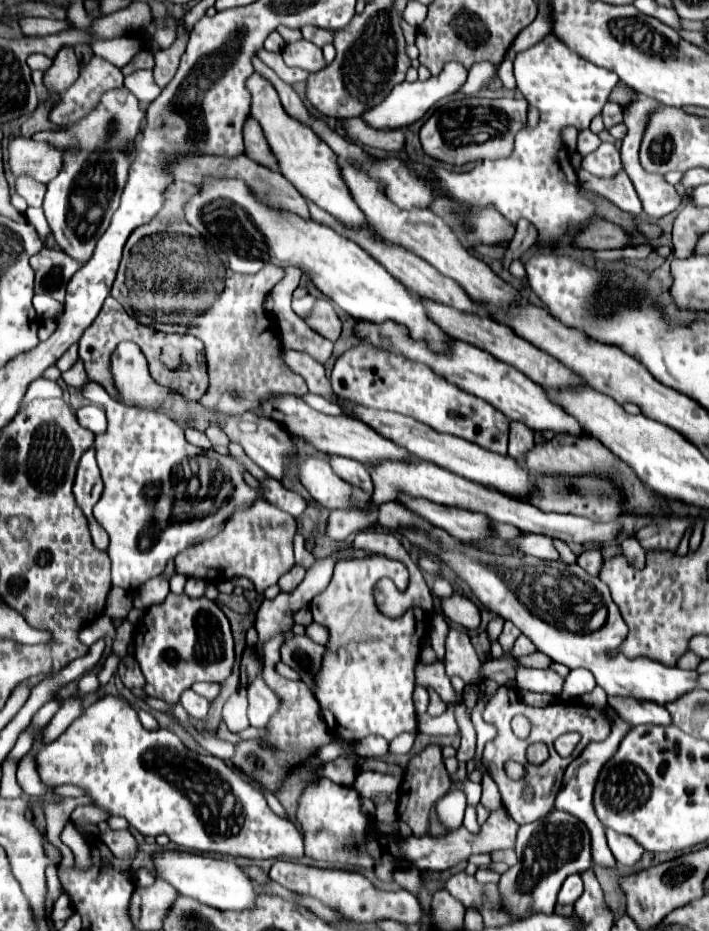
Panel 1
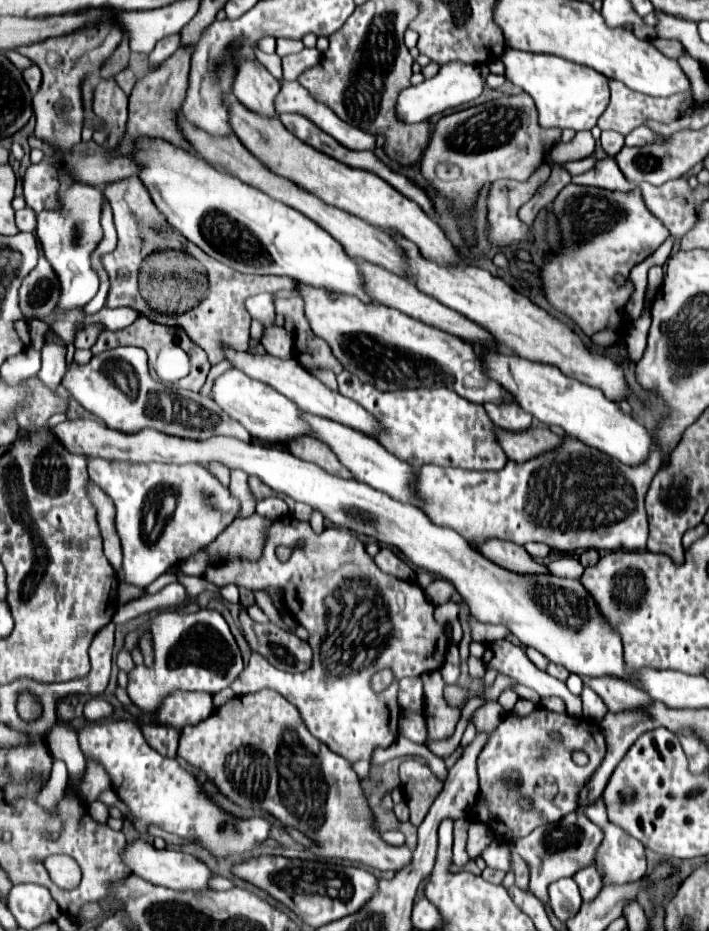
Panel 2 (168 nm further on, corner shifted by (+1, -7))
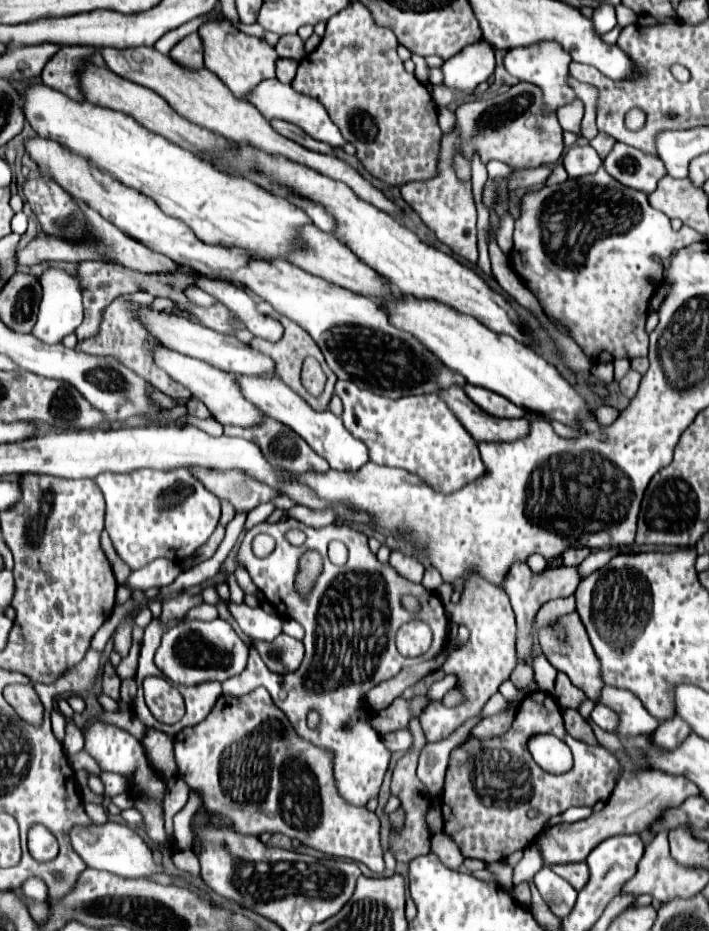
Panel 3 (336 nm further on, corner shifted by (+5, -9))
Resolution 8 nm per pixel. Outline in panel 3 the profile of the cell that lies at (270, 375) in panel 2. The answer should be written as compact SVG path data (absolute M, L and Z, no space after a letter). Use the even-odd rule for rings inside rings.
M142 306L138 310L138 316L142 320L142 324L150 330L150 334L154 332L154 338L158 338L158 342L170 350L176 350L180 354L186 354L190 358L198 358L208 362L214 368L220 368L224 372L230 374L244 374L244 376L264 376L264 374L274 374L276 372L276 364L270 356L262 354L260 350L254 350L248 344L242 344L238 338L234 336L226 336L220 332L214 332L206 326L200 326L194 320L188 320L184 316L174 316L174 314L164 314L164 312L152 312L146 306Z

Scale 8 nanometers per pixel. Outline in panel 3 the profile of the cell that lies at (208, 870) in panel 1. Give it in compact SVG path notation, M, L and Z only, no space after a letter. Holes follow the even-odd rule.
M106 822L102 826L90 826L90 828L74 828L72 830L72 846L80 854L80 858L88 864L88 868L96 870L108 870L122 878L150 878L154 874L162 874L164 866L154 862L152 850L148 844L126 824Z

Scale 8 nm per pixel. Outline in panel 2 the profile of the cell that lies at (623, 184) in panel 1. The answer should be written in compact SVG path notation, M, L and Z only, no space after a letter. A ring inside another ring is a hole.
M600 158L598 160L598 168L578 174L572 178L574 184L582 184L582 186L600 186L600 188L608 188L608 190L622 190L628 192L634 188L634 184L630 184L614 158Z

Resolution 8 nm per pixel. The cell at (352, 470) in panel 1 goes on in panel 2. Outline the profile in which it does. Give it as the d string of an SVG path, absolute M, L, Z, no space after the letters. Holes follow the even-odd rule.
M308 436L290 440L290 444L282 444L282 448L286 448L286 452L290 452L302 460L318 464L320 468L324 468L330 474L338 476L338 468L342 468L340 460L334 456L334 452L326 444L322 444L314 438L308 438Z

